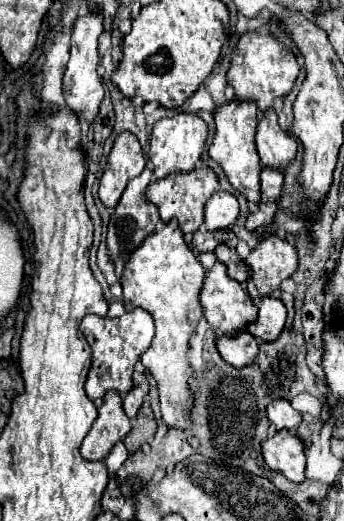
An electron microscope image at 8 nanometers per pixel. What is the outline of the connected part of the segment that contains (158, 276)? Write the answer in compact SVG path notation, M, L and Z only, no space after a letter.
M175 218L163 224L161 230L149 234L135 248L135 252L131 252L129 260L125 260L125 270L121 276L125 310L143 308L153 316L155 336L151 346L141 354L141 362L159 384L163 420L169 426L179 428L187 428L187 424L191 424L191 376L187 348L197 322L203 318L203 308L199 308L199 288L203 286L203 276L205 268L199 264L193 250L185 244L183 232Z

